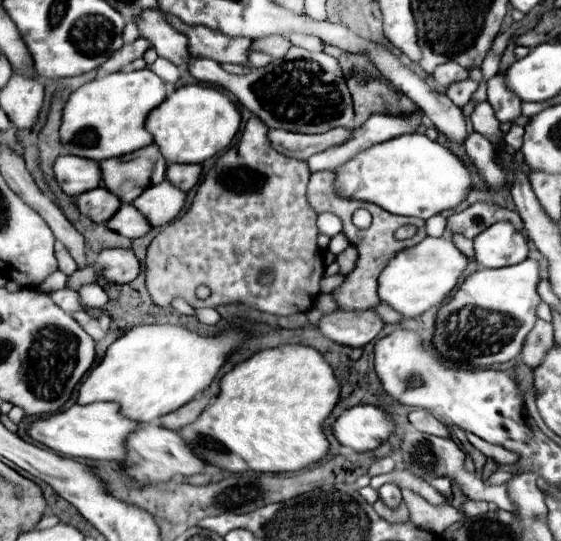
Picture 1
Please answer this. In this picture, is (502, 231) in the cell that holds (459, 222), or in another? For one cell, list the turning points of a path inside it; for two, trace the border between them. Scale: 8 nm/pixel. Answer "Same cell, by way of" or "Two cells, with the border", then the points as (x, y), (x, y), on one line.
Two cells, with the border (473, 240), (498, 221), (509, 221), (518, 231), (524, 231)

